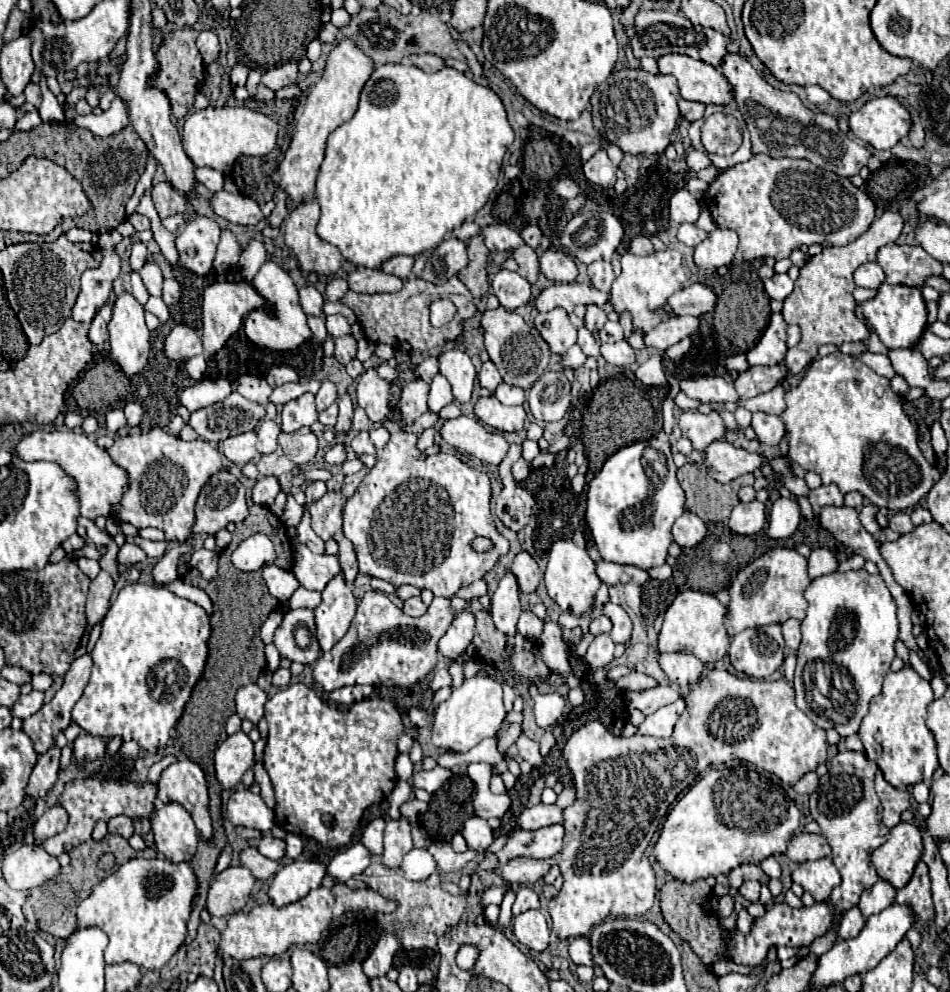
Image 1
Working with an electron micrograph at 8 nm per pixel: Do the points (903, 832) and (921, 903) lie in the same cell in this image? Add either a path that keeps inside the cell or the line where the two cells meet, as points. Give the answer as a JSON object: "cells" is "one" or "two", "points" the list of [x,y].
{"cells":"two","points":[[897,890],[901,889],[902,887],[905,887],[910,882],[915,866],[918,864],[918,861],[921,860]]}

